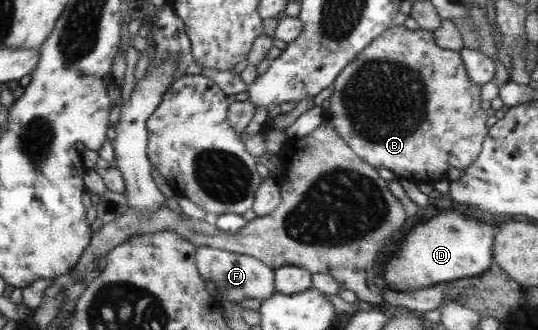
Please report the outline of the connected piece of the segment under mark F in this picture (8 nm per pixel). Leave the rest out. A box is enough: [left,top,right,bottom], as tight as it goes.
[194,246,274,304]

